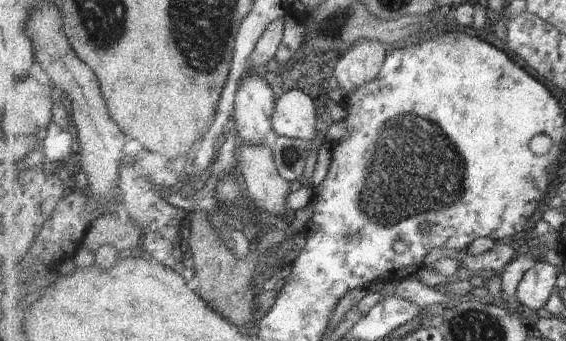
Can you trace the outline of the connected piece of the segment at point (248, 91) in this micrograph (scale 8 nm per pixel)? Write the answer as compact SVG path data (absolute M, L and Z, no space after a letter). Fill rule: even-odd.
M262 73L258 76L246 74L244 77L236 90L233 126L244 143L265 145L274 131L273 116L278 91L264 81Z

